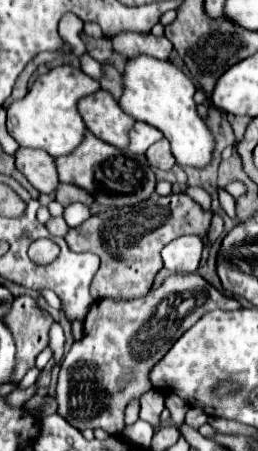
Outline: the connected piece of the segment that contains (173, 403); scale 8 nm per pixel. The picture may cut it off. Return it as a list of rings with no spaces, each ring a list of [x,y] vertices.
[[[168,393],[168,395],[166,395],[166,407],[170,409],[172,421],[174,421],[176,425],[184,423],[184,415],[186,415],[186,411],[188,411],[188,405],[186,405],[178,395]]]

